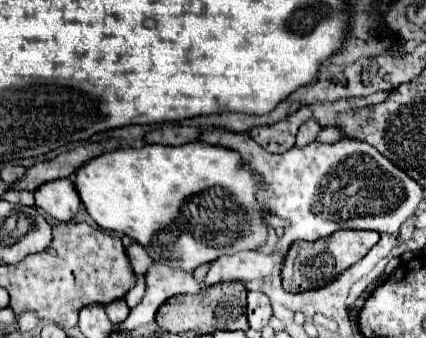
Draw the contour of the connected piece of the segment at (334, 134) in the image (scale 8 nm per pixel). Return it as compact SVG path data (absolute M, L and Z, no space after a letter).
M324 127L318 135L318 139L324 141L324 143L332 143L332 141L338 141L338 139L344 139L344 137L346 135L338 127Z

